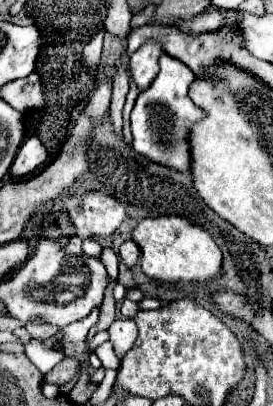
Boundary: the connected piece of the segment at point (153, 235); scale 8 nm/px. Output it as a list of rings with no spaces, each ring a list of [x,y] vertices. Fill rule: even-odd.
[[[185,218],[143,220],[135,226],[133,240],[141,248],[141,268],[149,278],[165,284],[209,284],[221,276],[221,250],[205,230],[191,226]]]

